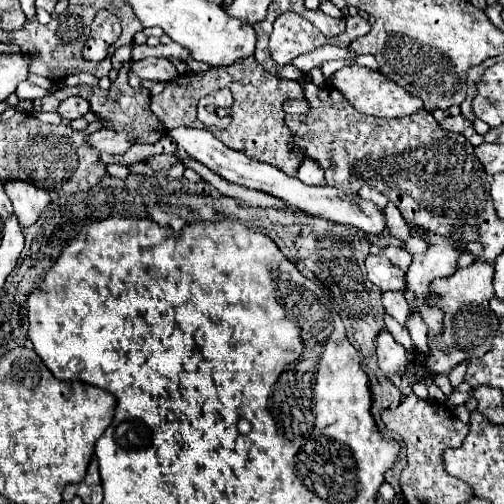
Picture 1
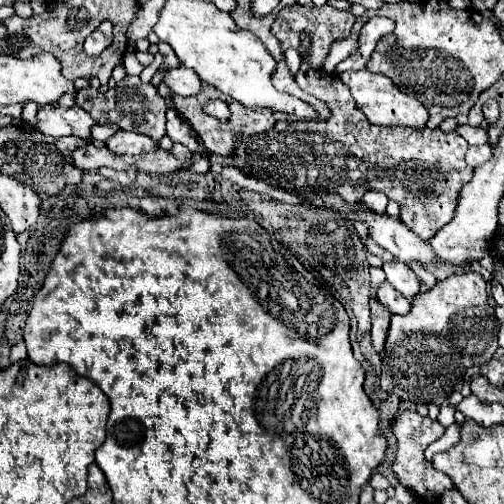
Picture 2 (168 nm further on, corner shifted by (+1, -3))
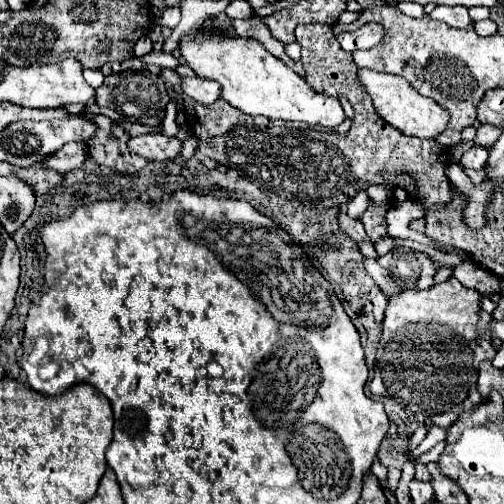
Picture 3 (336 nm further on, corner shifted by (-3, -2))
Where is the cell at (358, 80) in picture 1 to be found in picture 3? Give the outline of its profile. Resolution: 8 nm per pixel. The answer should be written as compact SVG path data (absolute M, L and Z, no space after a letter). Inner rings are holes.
M359 69L357 77L359 77L363 89L373 99L373 107L375 107L377 115L381 119L385 119L389 125L393 125L395 129L399 129L401 133L421 137L421 139L435 139L447 127L449 113L445 109L441 109L433 99L419 95L409 85L409 81L405 81L403 77L387 75L387 73L379 73L379 71L371 71L371 69Z

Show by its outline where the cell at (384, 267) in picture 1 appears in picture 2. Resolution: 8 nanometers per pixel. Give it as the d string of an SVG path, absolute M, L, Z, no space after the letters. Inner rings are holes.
M383 262L383 270L387 274L387 282L393 284L395 290L399 290L403 296L413 298L415 294L421 292L421 282L417 274L403 262Z

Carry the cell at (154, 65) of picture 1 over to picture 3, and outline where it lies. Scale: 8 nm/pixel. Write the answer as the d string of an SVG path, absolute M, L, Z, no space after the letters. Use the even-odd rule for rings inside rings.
M183 77L181 89L185 95L189 95L201 105L211 105L215 99L221 97L219 83L211 79L203 79L203 77Z

